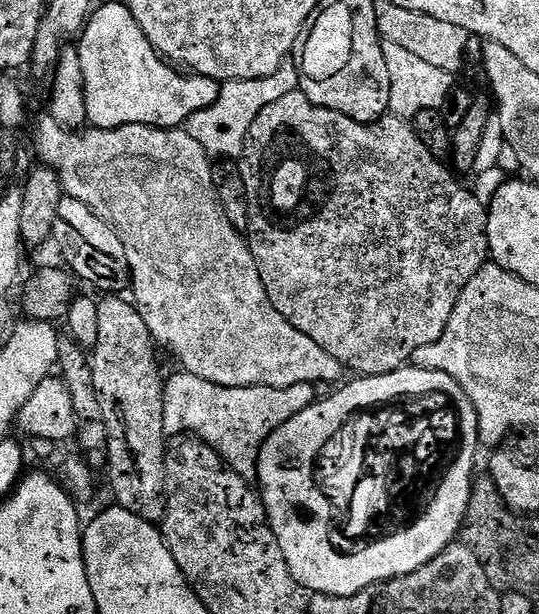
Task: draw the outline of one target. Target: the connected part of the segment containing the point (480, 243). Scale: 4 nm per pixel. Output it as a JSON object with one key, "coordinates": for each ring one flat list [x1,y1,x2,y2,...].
{"coordinates":[[299,89,294,93,286,93,286,97,274,101,274,105,266,105,266,109,262,109,262,113,258,113,258,117,254,117,254,125,250,125,250,133,246,137,244,154,239,160,238,170,246,181,246,193,248,194,248,229,246,232,248,248,254,253,254,261,258,265,262,285,266,285,266,297,270,301,270,305,274,305,274,309,278,309,278,313,282,313,282,317,286,317,286,321,290,321,290,325,294,325,294,329,298,329,298,333,306,333,306,337,310,337,310,341,314,341,314,345,322,345,322,349,326,349,326,353,330,353,330,357,338,360,349,372,356,371,352,373,357,376,385,375,391,371,396,371,411,360,415,351,423,349,425,345,434,345,434,341,438,341,438,337,442,337,442,333,446,333,446,325,450,325,450,317,454,313,454,305,460,300,462,289,466,289,466,285,470,285,474,273,478,273,478,269,482,269,485,263,489,262,487,206,480,204,474,191,467,186,464,188,455,179,457,176,447,166,445,166,446,168,444,166,445,164,441,160,434,157,434,153,430,153,430,149,421,141,418,133,414,133,409,120,400,119,397,115,389,113,376,120,375,123,359,123,334,109,314,105,314,101,310,101,310,97,306,97,303,91]]}

